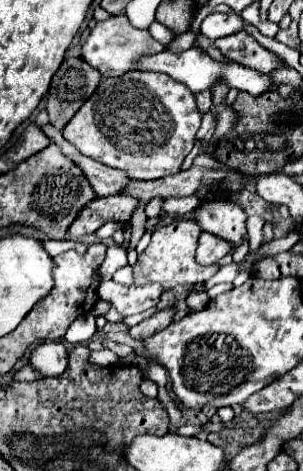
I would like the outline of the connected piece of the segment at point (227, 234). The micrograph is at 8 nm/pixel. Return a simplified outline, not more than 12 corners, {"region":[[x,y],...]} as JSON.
{"region":[[227,198],[195,210],[199,226],[231,244],[247,240],[247,214]]}

